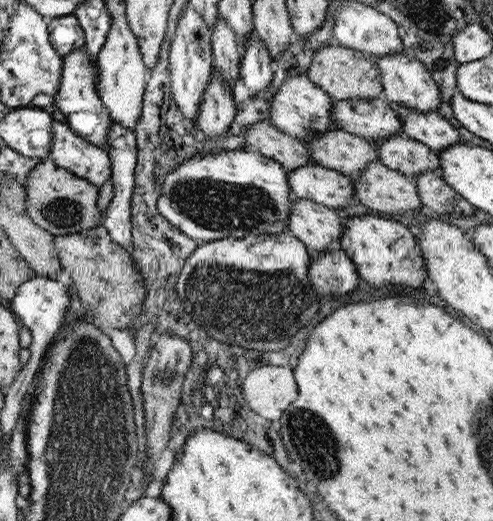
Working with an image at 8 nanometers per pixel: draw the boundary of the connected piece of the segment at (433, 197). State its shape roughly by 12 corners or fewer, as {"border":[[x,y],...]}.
{"border":[[412,176],[422,206],[450,218],[476,212],[442,177]]}

